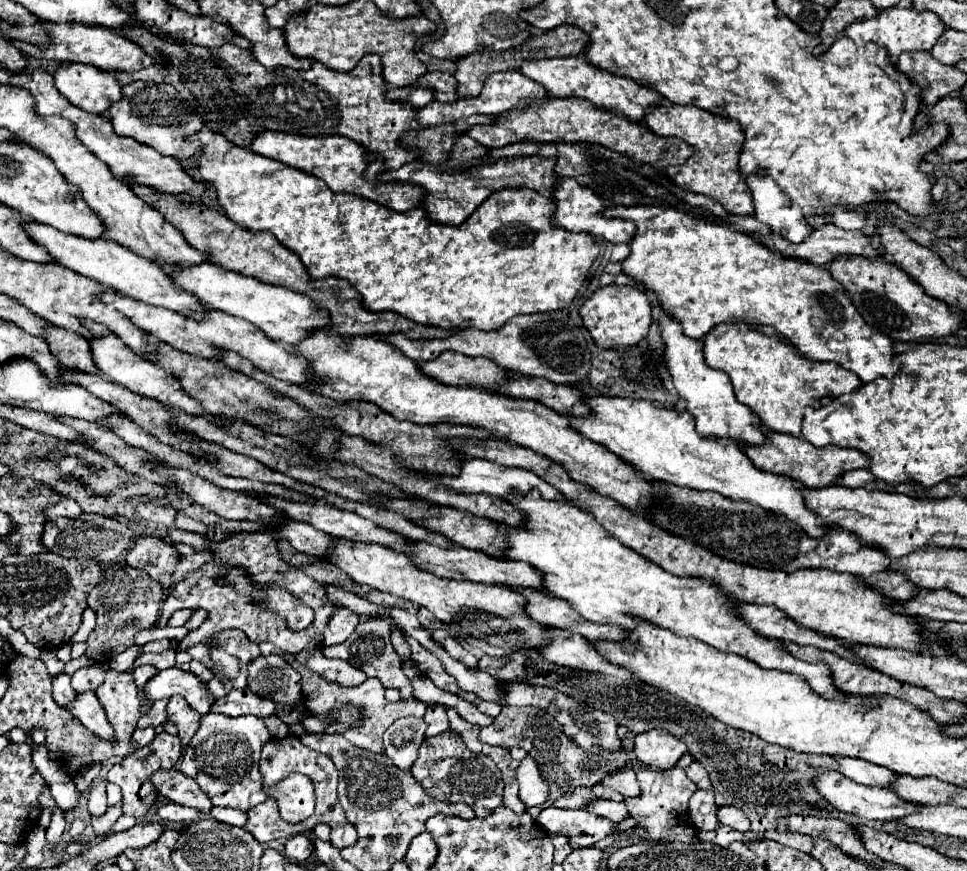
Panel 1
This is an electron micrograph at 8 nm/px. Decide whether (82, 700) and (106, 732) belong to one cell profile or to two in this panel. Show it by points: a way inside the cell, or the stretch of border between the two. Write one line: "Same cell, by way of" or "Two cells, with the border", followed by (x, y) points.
Same cell, by way of (90, 722)

